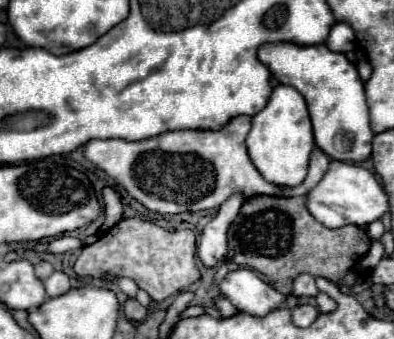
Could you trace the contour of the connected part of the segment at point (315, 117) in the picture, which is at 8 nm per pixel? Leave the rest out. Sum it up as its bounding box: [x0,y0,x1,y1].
[259,43,373,163]

